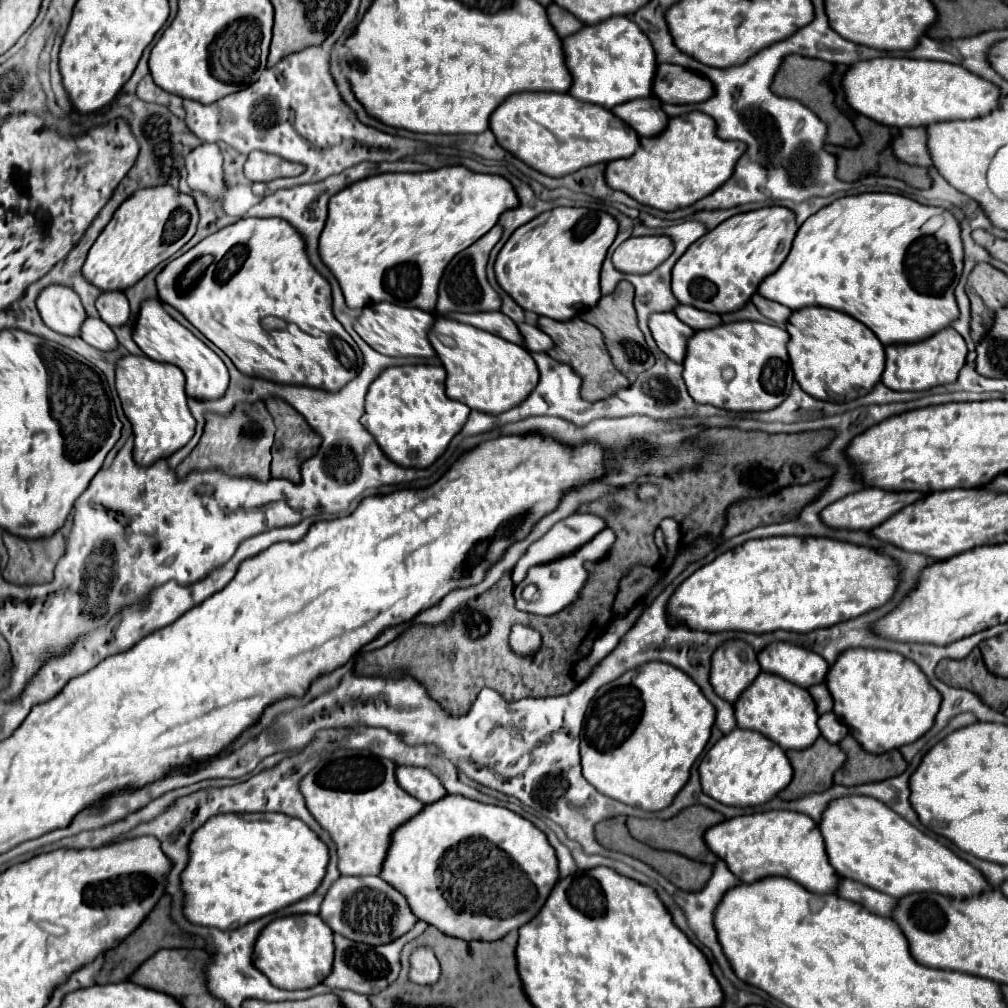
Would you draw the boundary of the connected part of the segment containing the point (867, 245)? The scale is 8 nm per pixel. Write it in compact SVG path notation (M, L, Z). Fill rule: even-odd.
M869 192L869 194L857 194L857 196L843 196L839 200L835 200L833 204L821 208L819 212L815 212L813 216L809 216L803 226L799 228L795 240L793 240L793 248L789 252L789 256L785 258L785 262L781 264L781 268L767 276L761 286L759 286L759 294L779 302L791 310L801 310L805 306L827 306L839 312L845 312L849 316L853 316L855 320L863 322L867 328L871 328L871 332L881 340L881 344L889 346L889 344L911 344L911 342L919 342L925 340L927 336L933 336L935 332L947 328L953 320L957 320L959 316L959 308L957 308L957 300L955 300L955 286L961 278L963 272L963 242L961 242L961 228L959 222L953 218L951 212L943 210L943 208L935 208L935 206L923 206L911 198L905 198L901 194L889 194L889 192ZM935 214L941 214L945 218L945 224L935 232L935 234L923 234L921 226Z

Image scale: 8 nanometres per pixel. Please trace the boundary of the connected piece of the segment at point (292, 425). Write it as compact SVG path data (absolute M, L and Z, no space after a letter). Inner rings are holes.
M273 398L273 400L267 400L267 410L269 414L273 416L275 420L275 426L277 426L277 432L275 432L275 444L273 444L273 462L271 462L271 476L273 478L287 478L291 480L293 484L299 484L301 482L301 464L305 460L309 460L311 456L317 454L319 446L321 446L321 436L305 422L305 418L295 410L291 408L287 402L279 400L279 398Z

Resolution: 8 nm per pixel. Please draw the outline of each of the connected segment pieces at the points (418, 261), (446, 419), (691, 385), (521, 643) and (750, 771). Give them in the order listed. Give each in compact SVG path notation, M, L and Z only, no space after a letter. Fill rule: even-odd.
M445 166L413 174L375 174L343 188L329 200L329 216L319 238L319 254L337 276L349 308L393 302L431 312L435 310L439 280L451 258L489 232L501 212L515 206L515 190L503 176L479 174L465 166Z
M395 366L383 370L369 386L361 424L373 434L389 460L405 468L427 468L445 452L453 436L465 426L469 412L471 410L465 404L445 396L443 366Z
M731 322L721 324L711 330L699 330L689 338L685 362L683 362L683 380L691 394L691 398L697 404L711 404L725 410L735 412L765 412L777 408L787 396L793 386L793 370L787 356L787 342L789 334L787 330L763 324L763 322Z
M515 624L511 630L511 648L517 654L531 654L535 652L539 646L539 642L527 642L527 626L523 624Z
M735 728L733 732L725 734L705 754L699 766L699 774L701 774L701 788L707 796L727 806L749 808L767 804L769 800L777 798L777 794L789 786L793 778L793 768L781 746L761 736L759 732Z

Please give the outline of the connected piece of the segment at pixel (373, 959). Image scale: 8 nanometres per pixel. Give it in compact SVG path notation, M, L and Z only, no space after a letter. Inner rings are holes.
M417 922L413 926L413 930L409 930L405 936L389 942L389 944L381 944L381 946L369 946L369 944L357 944L341 934L335 934L335 960L333 960L333 970L331 974L323 980L325 986L329 988L339 988L339 990L353 990L357 994L377 994L381 990L385 990L389 984L393 984L399 976L401 970L401 962L399 962L399 954L401 948L405 946L405 942L413 940L415 936L419 936L423 930L427 928L425 922Z

